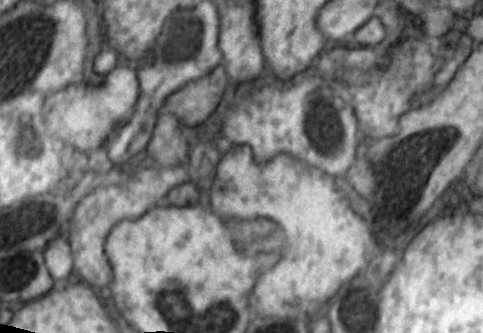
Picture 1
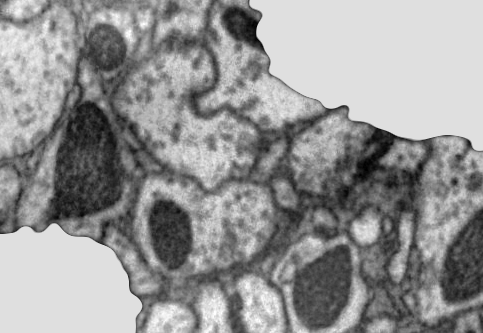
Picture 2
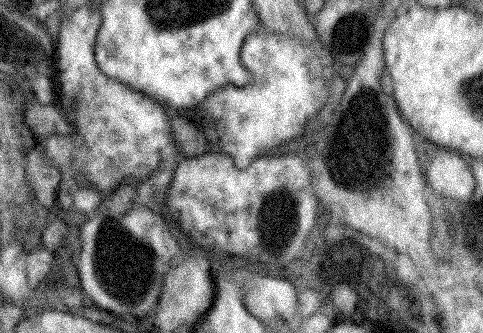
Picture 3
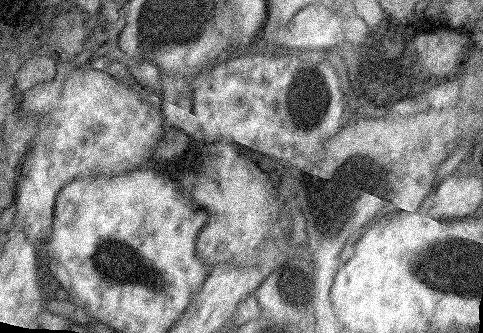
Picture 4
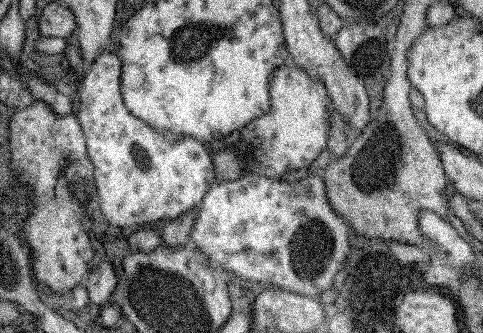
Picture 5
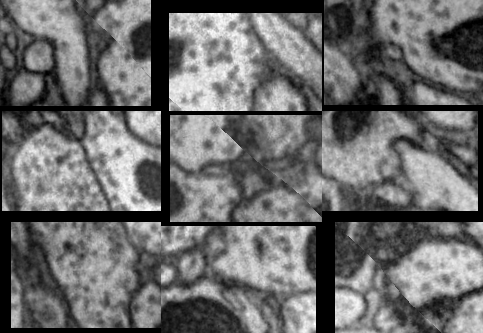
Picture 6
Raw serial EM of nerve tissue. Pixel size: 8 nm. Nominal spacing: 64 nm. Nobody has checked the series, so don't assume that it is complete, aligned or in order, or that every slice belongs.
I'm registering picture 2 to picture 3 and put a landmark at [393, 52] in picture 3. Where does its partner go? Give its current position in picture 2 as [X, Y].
[64, 67]

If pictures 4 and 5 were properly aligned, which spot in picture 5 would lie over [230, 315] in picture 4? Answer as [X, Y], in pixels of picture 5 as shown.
[315, 12]

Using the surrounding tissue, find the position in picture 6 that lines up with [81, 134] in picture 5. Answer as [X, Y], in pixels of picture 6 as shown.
[90, 162]

